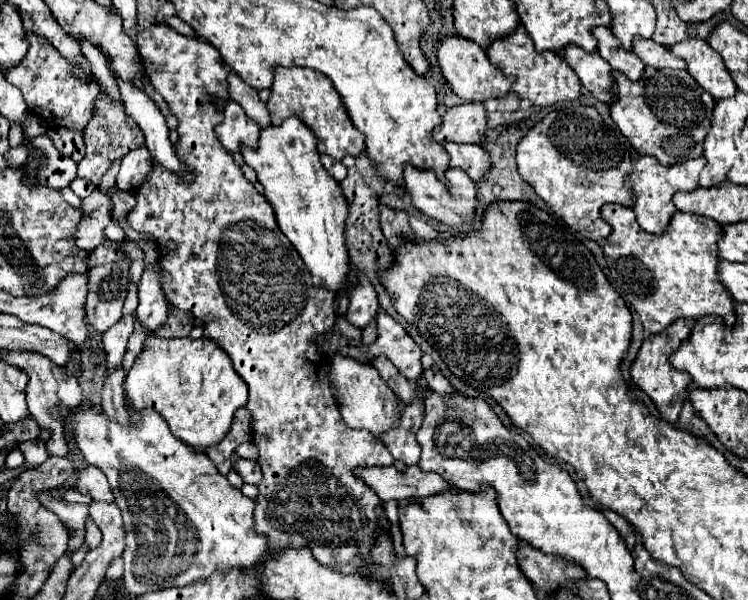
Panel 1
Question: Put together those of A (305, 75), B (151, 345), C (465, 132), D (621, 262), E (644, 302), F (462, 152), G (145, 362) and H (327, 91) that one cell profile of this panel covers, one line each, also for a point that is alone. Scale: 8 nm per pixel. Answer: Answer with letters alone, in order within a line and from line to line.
A H
B G
C
D E
F

